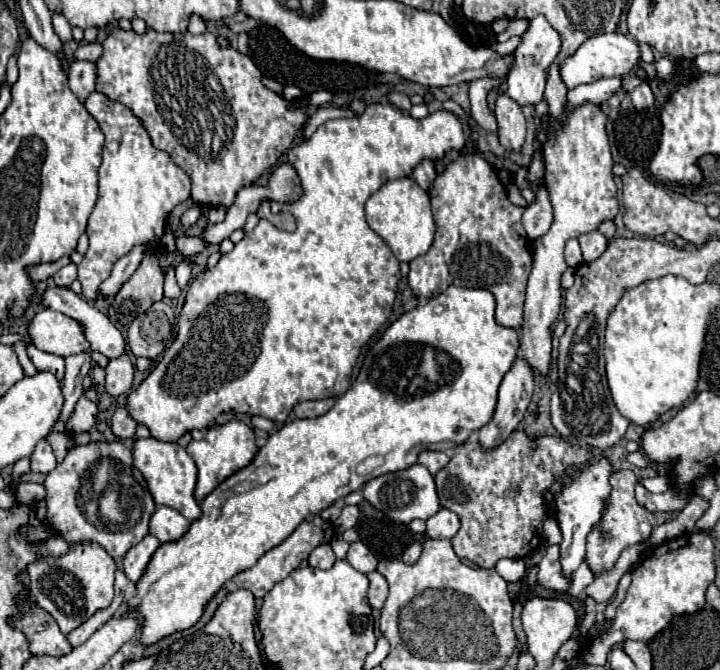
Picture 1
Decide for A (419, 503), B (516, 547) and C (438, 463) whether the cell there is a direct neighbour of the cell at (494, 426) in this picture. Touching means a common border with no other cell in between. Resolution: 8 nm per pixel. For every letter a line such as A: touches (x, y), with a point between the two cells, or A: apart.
A: apart
B: touches (495, 446)
C: apart

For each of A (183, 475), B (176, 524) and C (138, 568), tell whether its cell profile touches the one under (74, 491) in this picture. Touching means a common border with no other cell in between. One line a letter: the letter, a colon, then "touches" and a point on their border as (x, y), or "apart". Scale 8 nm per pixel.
A: touches (144, 478)
B: touches (149, 520)
C: touches (134, 545)

